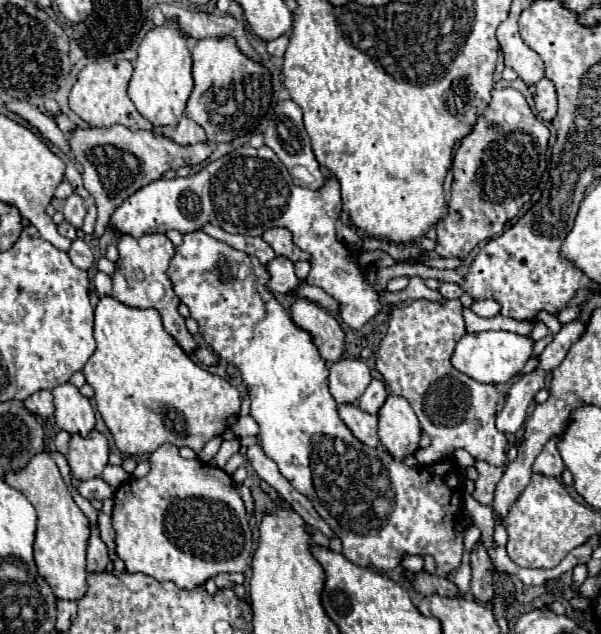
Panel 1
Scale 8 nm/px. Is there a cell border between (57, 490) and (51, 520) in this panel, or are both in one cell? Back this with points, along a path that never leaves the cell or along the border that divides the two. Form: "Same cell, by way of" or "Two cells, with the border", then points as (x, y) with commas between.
Same cell, by way of (60, 505)

